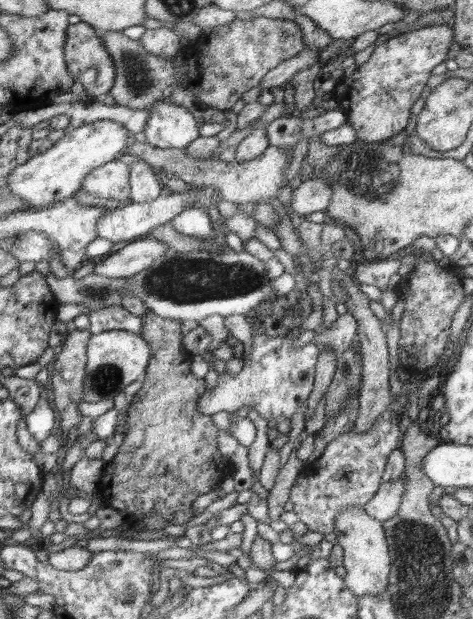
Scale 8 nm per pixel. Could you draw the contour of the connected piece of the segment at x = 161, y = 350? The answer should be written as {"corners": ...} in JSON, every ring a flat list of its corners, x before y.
{"corners":[[149,309,142,320,140,335,150,343,153,358,143,386,130,402,123,443,115,457,104,463,95,492,106,507,128,513,128,529,149,513,159,513,169,521,168,525,187,523,197,516,192,503,235,472,232,462,217,450,217,426,211,422,211,416,203,415,197,408,205,392,205,379,191,374,191,356,187,356,181,344,182,322,163,318]]}

